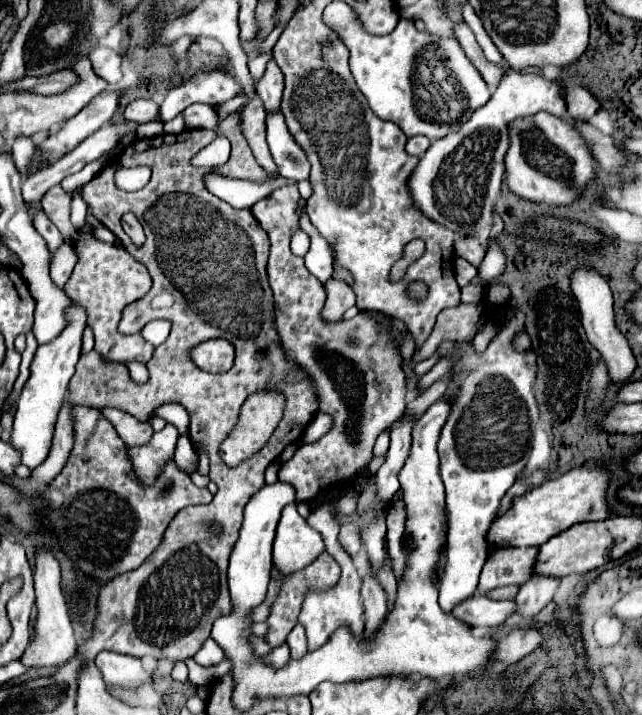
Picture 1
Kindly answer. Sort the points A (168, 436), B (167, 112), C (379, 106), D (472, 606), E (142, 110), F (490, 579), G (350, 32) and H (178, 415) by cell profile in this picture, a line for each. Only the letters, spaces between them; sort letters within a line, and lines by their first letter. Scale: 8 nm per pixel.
A
B
C G
D
E
F
H

